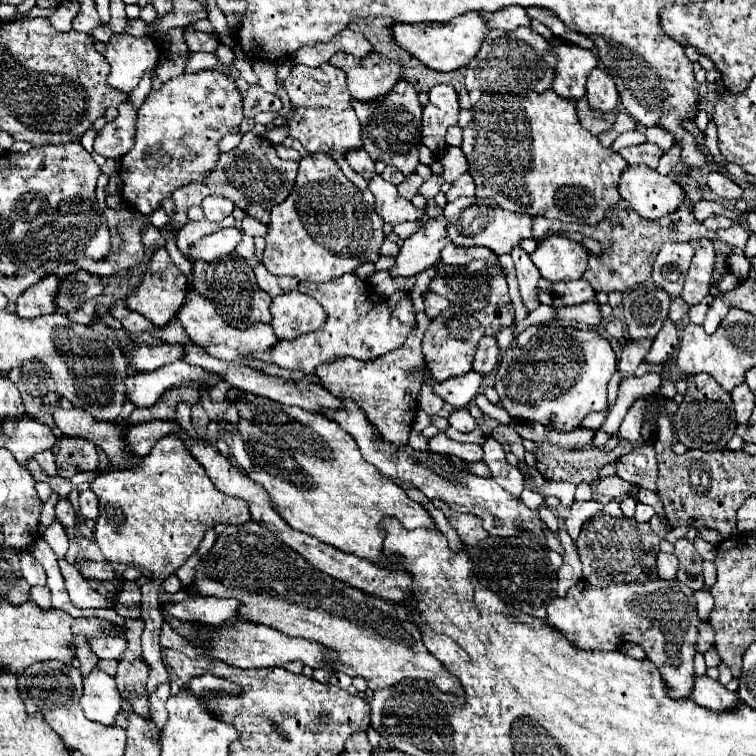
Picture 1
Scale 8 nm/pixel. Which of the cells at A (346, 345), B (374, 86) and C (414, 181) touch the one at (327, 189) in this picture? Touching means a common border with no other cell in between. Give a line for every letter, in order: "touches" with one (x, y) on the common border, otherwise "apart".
A: touches (301, 278)
B: apart
C: apart

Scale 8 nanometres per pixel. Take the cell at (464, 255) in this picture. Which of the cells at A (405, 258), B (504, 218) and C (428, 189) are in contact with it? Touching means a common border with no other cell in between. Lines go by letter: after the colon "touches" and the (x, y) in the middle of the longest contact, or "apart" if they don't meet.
A: touches (442, 249)
B: touches (475, 245)
C: apart

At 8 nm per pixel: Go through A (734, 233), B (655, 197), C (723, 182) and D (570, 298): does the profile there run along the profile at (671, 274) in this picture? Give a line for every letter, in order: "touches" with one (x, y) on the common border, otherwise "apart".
A: apart
B: apart
C: apart
D: apart

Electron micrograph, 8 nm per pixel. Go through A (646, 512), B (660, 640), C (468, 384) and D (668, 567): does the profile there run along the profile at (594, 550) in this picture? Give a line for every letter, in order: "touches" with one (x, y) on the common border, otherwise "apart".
A: touches (638, 521)
B: touches (631, 582)
C: apart
D: touches (655, 565)

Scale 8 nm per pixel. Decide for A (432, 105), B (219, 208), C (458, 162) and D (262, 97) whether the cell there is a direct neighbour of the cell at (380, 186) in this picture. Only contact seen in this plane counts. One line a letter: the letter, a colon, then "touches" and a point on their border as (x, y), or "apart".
A: apart
B: apart
C: apart
D: apart

